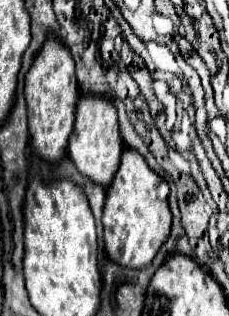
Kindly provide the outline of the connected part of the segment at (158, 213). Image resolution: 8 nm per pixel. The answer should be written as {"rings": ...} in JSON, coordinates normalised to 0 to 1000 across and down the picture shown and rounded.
{"rings":[[[546,472],[528,491],[528,528],[493,579],[467,592],[450,655],[450,763],[485,826],[572,851],[624,851],[668,826],[747,731],[747,668],[729,630],[729,573],[703,566],[590,472]]]}

